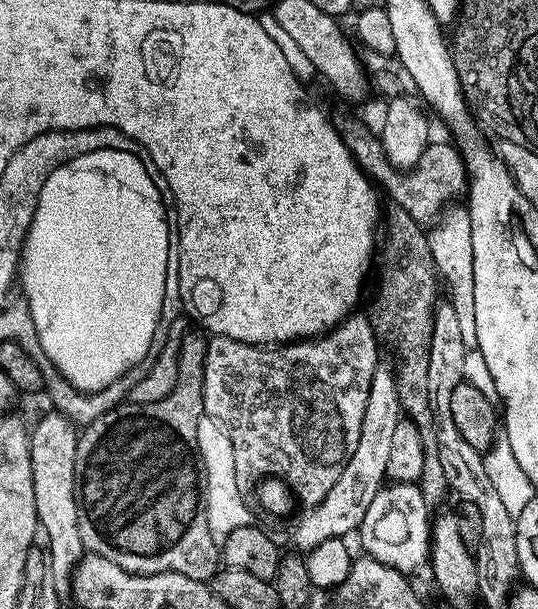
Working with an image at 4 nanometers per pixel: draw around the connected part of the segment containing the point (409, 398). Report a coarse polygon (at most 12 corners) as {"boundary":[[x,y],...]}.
{"boundary":[[384,213],[372,324],[394,348],[403,414],[425,453],[418,486],[452,491],[428,393],[440,276],[427,230]]}

